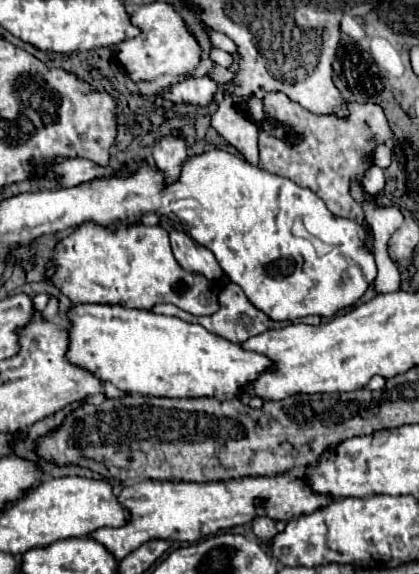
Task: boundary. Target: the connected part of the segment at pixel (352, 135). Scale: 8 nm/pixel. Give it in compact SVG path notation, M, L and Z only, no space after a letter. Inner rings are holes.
M265 94L263 102L269 120L265 120L259 128L261 168L271 174L289 178L303 188L311 188L335 216L351 218L357 224L361 224L369 234L367 248L373 248L373 236L365 222L365 210L359 202L355 202L355 198L351 198L349 184L351 180L361 182L363 172L371 164L369 158L377 144L385 144L393 138L393 130L381 106L373 102L349 102L349 116L337 118L337 114L313 114L303 106L297 106L297 102L293 102L285 94ZM271 120L283 124L275 126ZM287 132L295 132L301 138L301 142L289 144L285 140Z

